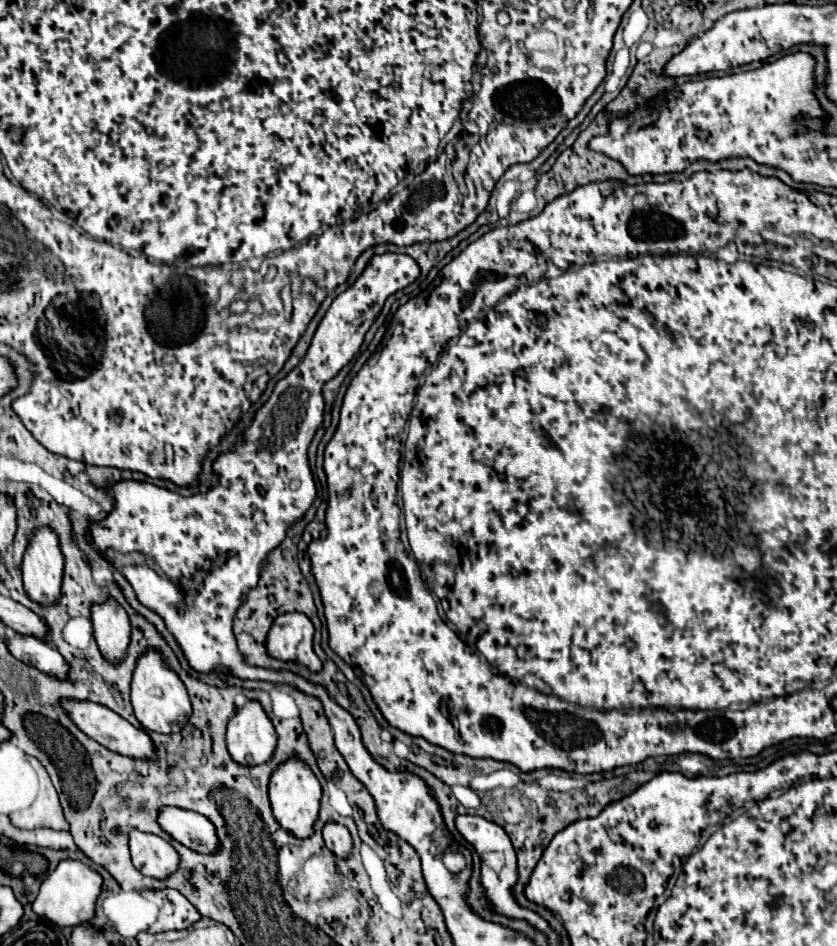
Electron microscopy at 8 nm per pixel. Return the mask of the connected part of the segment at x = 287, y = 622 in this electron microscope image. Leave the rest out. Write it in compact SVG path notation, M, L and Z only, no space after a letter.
M300 612L282 614L274 620L274 626L268 634L268 654L284 662L300 662L312 672L318 672L322 664L312 650L312 636L314 626L308 616Z

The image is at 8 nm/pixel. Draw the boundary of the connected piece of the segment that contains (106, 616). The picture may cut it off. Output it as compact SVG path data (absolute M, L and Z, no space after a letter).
M106 598L104 602L92 604L90 614L100 652L112 662L122 660L130 642L130 618L126 610L114 598Z

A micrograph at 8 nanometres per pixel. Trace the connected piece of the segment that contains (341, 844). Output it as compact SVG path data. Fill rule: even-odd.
M328 822L322 830L324 834L324 842L326 846L340 858L348 856L350 848L352 848L352 838L350 838L350 832L346 826L342 824L336 824L336 822Z

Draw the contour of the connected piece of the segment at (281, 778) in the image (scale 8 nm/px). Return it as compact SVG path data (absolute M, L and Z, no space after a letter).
M298 756L284 760L270 778L270 804L274 810L274 818L280 822L280 826L284 826L298 838L308 838L312 834L312 826L318 818L320 796L322 788L318 778L308 768L308 764L304 764L304 760L300 760Z

